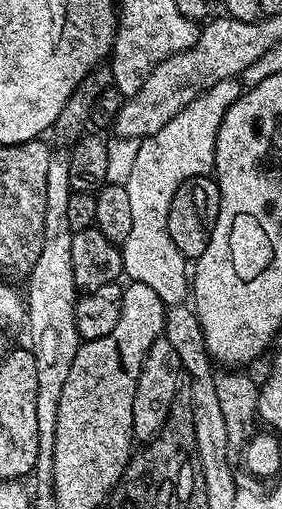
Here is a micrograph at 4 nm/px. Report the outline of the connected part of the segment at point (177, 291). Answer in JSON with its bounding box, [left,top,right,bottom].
[121,79,240,307]

